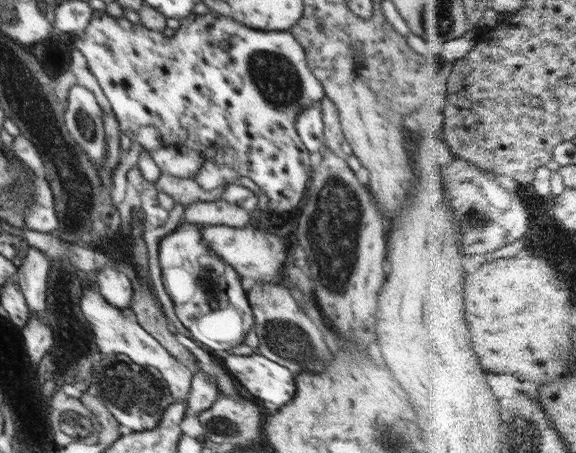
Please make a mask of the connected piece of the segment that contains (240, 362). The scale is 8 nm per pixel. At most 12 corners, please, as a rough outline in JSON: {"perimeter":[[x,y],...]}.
{"perimeter":[[224,355],[240,389],[270,410],[295,395],[295,375],[261,356]]}

